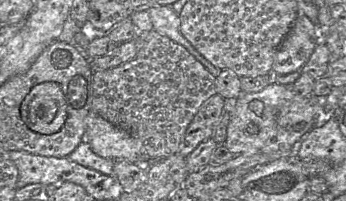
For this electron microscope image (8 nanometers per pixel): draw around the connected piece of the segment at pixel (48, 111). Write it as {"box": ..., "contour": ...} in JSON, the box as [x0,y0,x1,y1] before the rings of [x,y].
{"box":[20,81,67,132],"contour":[[[47,81],[33,86],[20,105],[20,116],[34,132],[58,132],[67,119],[67,105],[59,84]]]}

